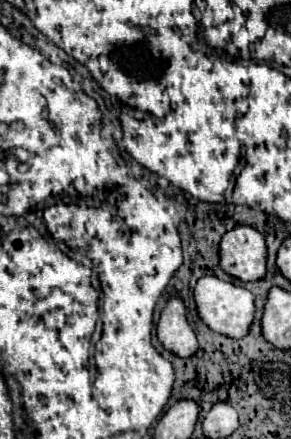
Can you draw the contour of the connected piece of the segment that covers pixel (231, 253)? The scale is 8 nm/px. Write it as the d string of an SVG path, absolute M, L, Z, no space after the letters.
M236 226L222 236L220 266L224 272L244 280L256 282L266 276L268 248L264 236L252 226Z

